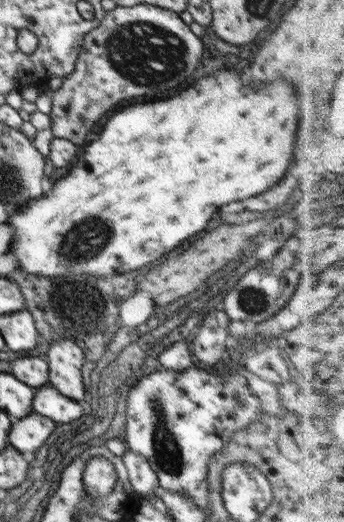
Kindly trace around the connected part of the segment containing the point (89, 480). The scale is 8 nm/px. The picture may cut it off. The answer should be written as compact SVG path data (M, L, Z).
M97 456L90 458L84 468L83 487L89 497L107 497L115 487L118 474L114 464Z

